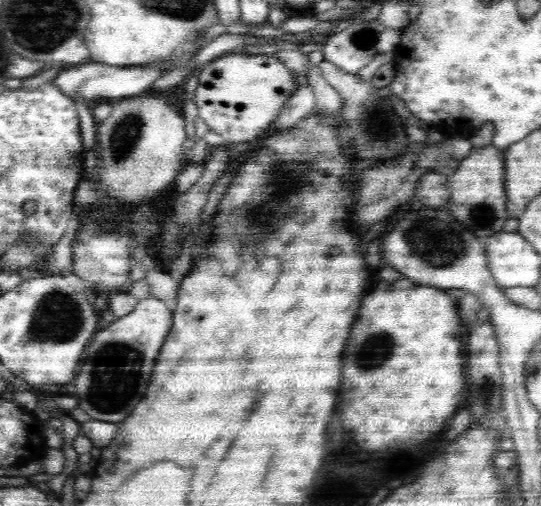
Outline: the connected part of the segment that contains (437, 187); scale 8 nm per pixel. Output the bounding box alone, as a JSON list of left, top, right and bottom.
[415,171,451,207]

